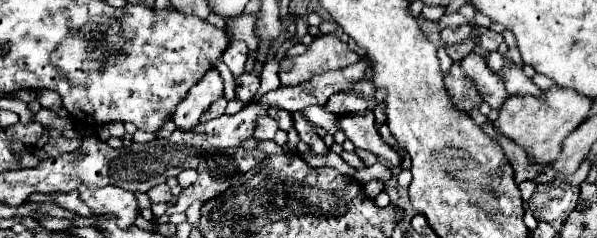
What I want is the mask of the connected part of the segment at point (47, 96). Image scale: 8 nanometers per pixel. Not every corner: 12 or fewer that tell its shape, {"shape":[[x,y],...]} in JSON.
{"shape":[[38,90],[38,102],[68,116],[62,98],[54,90]]}

